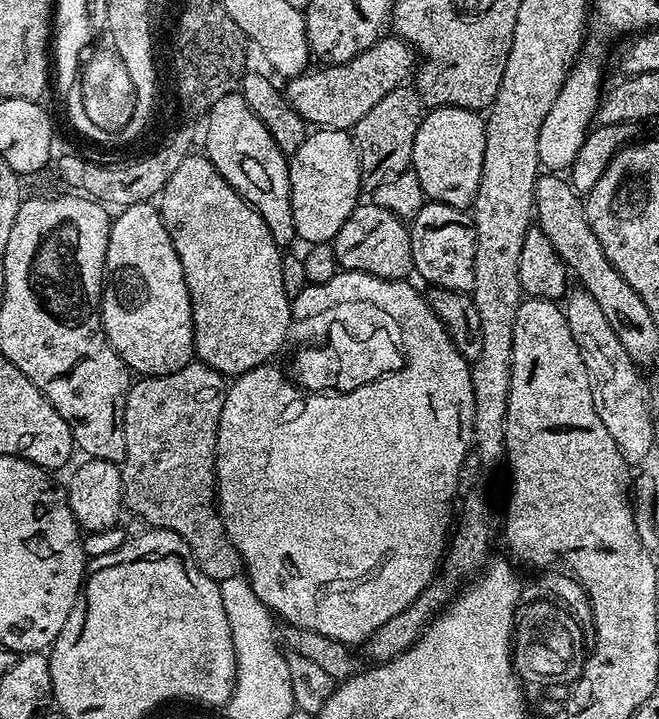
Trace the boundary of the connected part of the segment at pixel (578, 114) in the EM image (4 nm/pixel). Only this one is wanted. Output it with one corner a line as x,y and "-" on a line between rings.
581,55
573,63
568,76
564,79
558,98
554,98
554,106
550,106
550,114
546,114
546,122
542,122
542,130
538,134
538,158
541,165
548,170
571,169
578,150
582,150
582,142
588,137
596,118
596,109
600,107
602,88
600,92
600,60
596,56

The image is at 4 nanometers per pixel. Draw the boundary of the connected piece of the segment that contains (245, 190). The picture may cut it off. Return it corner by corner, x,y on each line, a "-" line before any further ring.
233,94
218,98
218,102
208,109
207,120
203,151
208,161
251,208
262,214
262,222
270,226
270,234
274,234
276,244
287,246
291,240
295,241
297,234
290,202
292,187
288,173
289,157
276,145
274,138
270,138
270,130
266,130
262,118
250,110
243,96

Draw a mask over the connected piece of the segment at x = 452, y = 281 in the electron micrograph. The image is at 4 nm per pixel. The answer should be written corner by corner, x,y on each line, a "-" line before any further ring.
426,202
422,210
410,221
410,250
412,251
412,267
415,275
420,275
428,286
445,288
455,292
471,293
474,286
474,254
476,253
476,225
473,217
463,208
455,208
449,204

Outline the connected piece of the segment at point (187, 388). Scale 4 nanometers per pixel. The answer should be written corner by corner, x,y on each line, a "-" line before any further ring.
193,362
187,364
182,370
171,372
165,376
146,376
136,381
128,389
126,410
124,411
124,433
126,434
126,454
122,461
121,480
123,481
123,503
136,516
145,520
145,525
152,528
162,528
169,532
177,532
183,538
187,551
190,553
196,567
202,570
211,580
221,581
237,575
238,565
241,563
240,555
233,548
224,534
220,513
218,511
218,485
216,483
216,443
218,442
218,422
222,418
222,406
228,393
226,377
208,364

